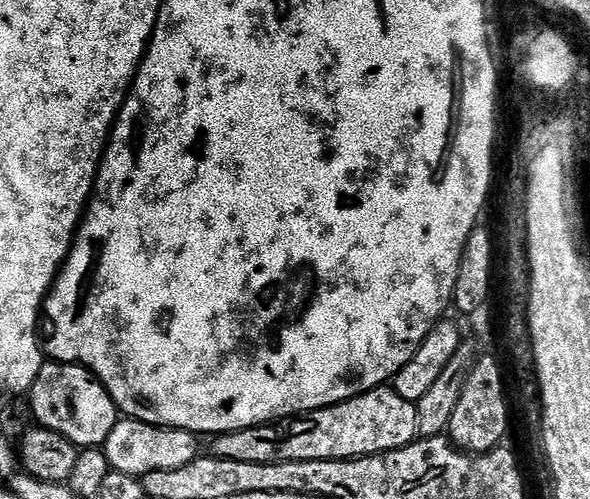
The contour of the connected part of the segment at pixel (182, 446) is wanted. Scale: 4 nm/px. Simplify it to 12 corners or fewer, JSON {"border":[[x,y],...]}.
{"border":[[126,416],[102,451],[113,471],[143,478],[200,454],[197,435]]}

